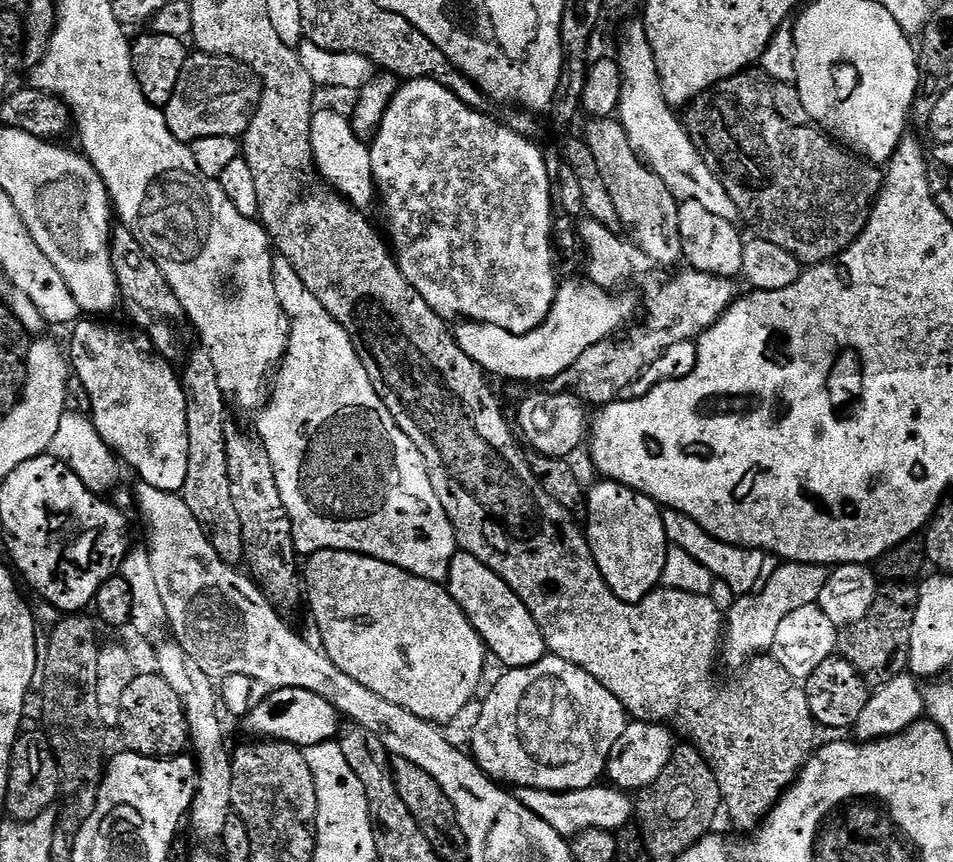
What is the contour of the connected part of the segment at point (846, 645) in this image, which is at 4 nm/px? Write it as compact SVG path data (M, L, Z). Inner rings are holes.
M888 582L877 591L866 618L839 629L836 646L839 655L855 666L861 678L869 685L879 686L890 682L908 668L910 630L914 626L916 603L920 589L912 582Z

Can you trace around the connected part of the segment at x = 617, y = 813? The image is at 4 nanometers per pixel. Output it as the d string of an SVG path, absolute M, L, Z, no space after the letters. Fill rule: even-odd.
M593 786L573 792L516 788L514 795L518 802L522 802L522 806L526 806L526 810L538 814L542 822L554 826L554 830L558 830L558 834L565 838L571 838L586 828L605 828L607 832L615 833L619 829L629 827L634 816L633 797L615 786L600 787Z

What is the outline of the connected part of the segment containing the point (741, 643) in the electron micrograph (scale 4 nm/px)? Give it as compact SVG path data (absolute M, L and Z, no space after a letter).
M784 562L779 566L781 568L773 572L771 569L767 573L759 591L751 595L737 595L732 608L726 612L726 647L722 652L722 660L732 668L743 669L754 657L767 653L771 649L774 634L778 634L782 618L786 618L786 614L794 614L798 606L817 603L822 586L826 586L828 581L829 569L823 564Z

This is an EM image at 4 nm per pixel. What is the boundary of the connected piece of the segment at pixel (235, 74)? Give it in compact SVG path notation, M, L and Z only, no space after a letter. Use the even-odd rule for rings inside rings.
M197 51L189 55L182 66L178 86L162 111L170 126L170 134L181 142L191 145L198 138L215 136L243 137L252 120L254 109L260 101L260 79L250 66L229 56L215 56Z

